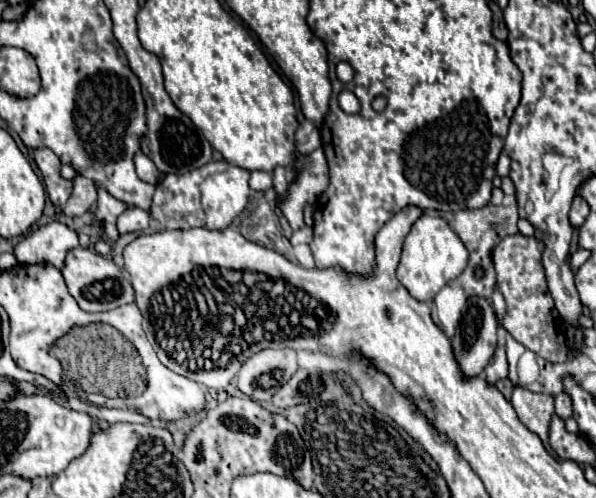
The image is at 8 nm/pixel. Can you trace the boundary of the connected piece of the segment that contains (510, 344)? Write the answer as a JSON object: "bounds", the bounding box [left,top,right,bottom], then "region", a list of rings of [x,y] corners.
{"bounds":[506,332,524,383],"region":[[[507,332],[506,353],[508,353],[508,365],[510,365],[510,373],[508,373],[508,377],[510,377],[512,383],[518,379],[518,375],[516,375],[516,363],[518,363],[518,359],[520,359],[522,351],[524,351],[524,347],[522,347],[516,339],[512,339],[512,336]]]}

